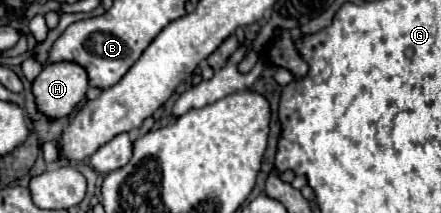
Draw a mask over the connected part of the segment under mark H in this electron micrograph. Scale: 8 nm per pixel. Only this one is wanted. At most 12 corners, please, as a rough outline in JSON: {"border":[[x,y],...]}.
{"border":[[75,62],[45,64],[33,82],[37,108],[71,114],[85,98],[87,72]]}

